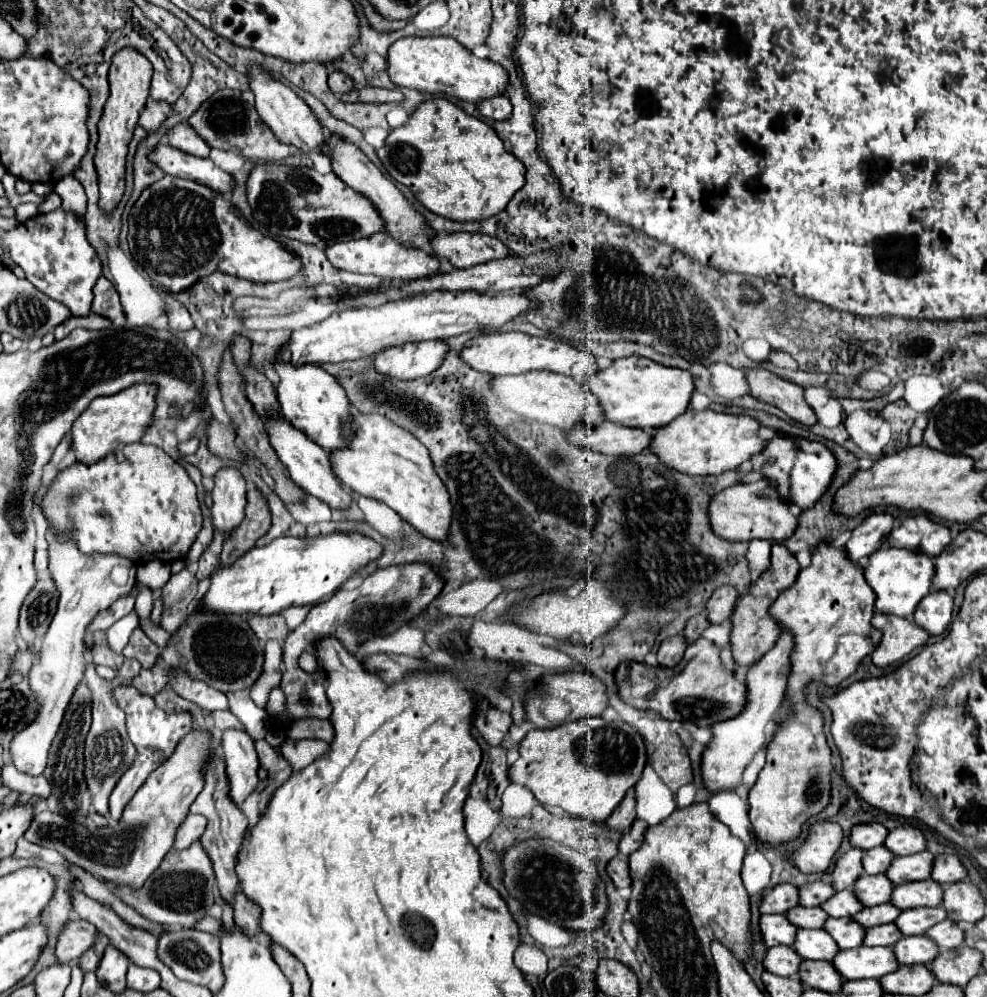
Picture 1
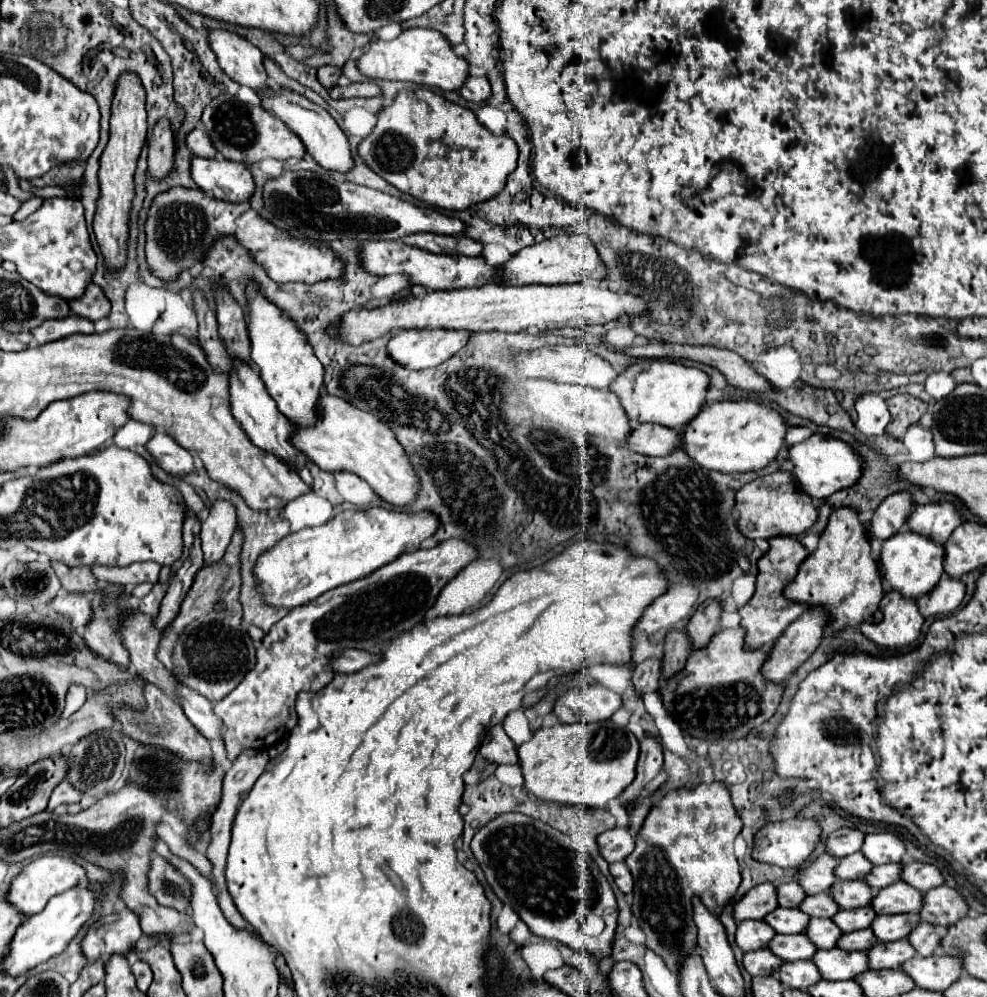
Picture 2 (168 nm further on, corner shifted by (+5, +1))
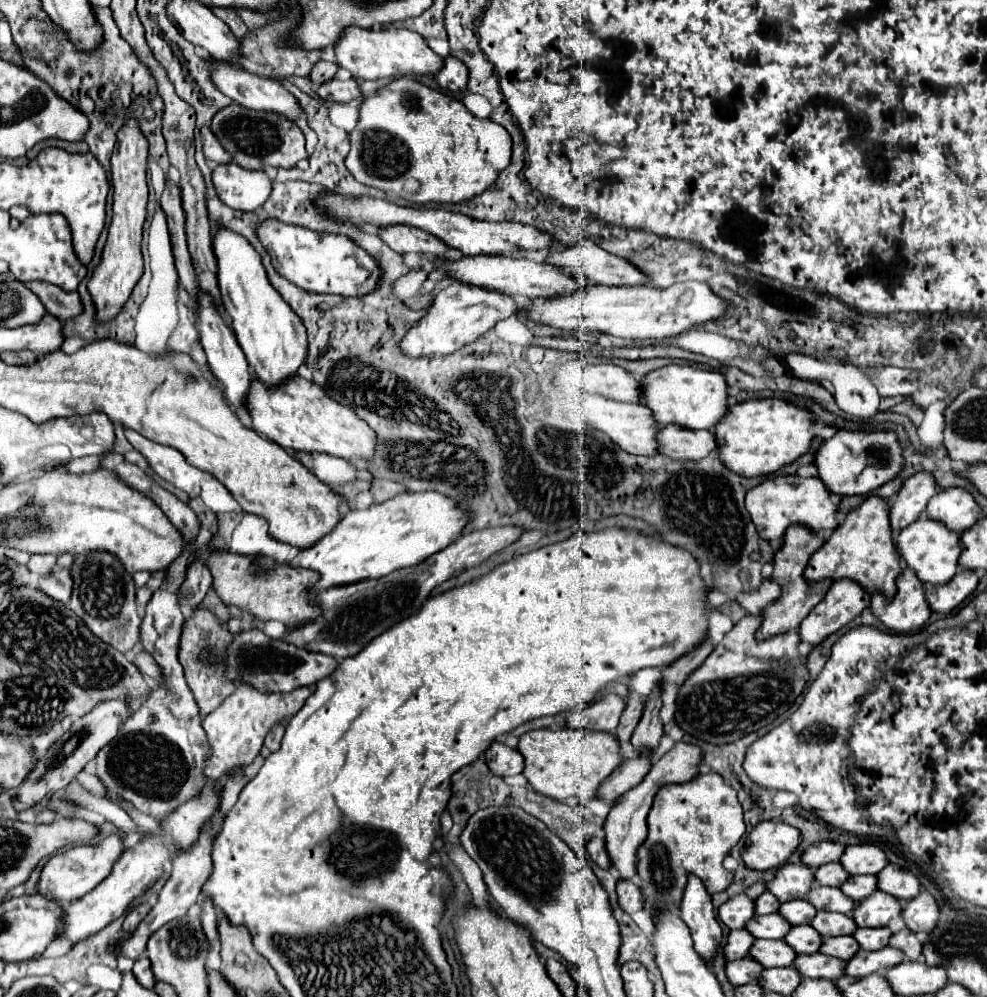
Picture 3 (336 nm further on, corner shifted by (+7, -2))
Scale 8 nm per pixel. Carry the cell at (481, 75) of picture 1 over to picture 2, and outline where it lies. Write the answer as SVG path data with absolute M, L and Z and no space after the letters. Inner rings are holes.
M424 27L406 29L392 41L370 41L366 51L356 59L356 67L370 79L412 81L418 85L440 87L444 91L458 91L468 77L468 63L462 57L454 55L450 43L444 41L442 35L438 35L434 29Z

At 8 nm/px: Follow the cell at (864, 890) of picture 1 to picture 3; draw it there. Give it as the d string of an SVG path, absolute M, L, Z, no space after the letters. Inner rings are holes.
M814 884L812 890L808 892L808 900L818 908L818 910L826 910L826 912L842 912L842 914L852 914L856 908L856 902L852 898L848 898L840 888L832 888L832 886L822 886L822 884Z

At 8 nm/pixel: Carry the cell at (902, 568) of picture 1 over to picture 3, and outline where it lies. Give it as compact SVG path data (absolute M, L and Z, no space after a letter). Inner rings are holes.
M920 518L916 524L910 524L896 536L896 548L906 568L910 568L922 584L936 584L942 586L952 580L958 570L958 556L960 556L960 534L950 532L936 520Z

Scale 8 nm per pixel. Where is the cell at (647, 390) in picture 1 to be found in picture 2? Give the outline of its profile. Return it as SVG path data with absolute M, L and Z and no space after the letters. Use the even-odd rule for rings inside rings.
M644 359L644 363L630 365L624 373L620 373L616 381L610 385L610 391L614 391L620 397L634 425L658 423L678 429L702 411L708 385L710 385L710 375L700 369L686 367L666 359Z

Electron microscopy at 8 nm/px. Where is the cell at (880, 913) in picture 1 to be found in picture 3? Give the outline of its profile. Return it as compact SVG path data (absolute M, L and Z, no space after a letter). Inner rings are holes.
M818 912L816 918L810 922L824 938L830 936L842 936L842 934L852 934L858 926L852 916L846 914L836 914L836 912Z

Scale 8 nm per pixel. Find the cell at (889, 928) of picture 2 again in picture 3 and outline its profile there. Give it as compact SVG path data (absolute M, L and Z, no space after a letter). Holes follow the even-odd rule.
M858 928L854 932L854 938L864 950L880 950L888 946L892 938L892 930L890 928Z

